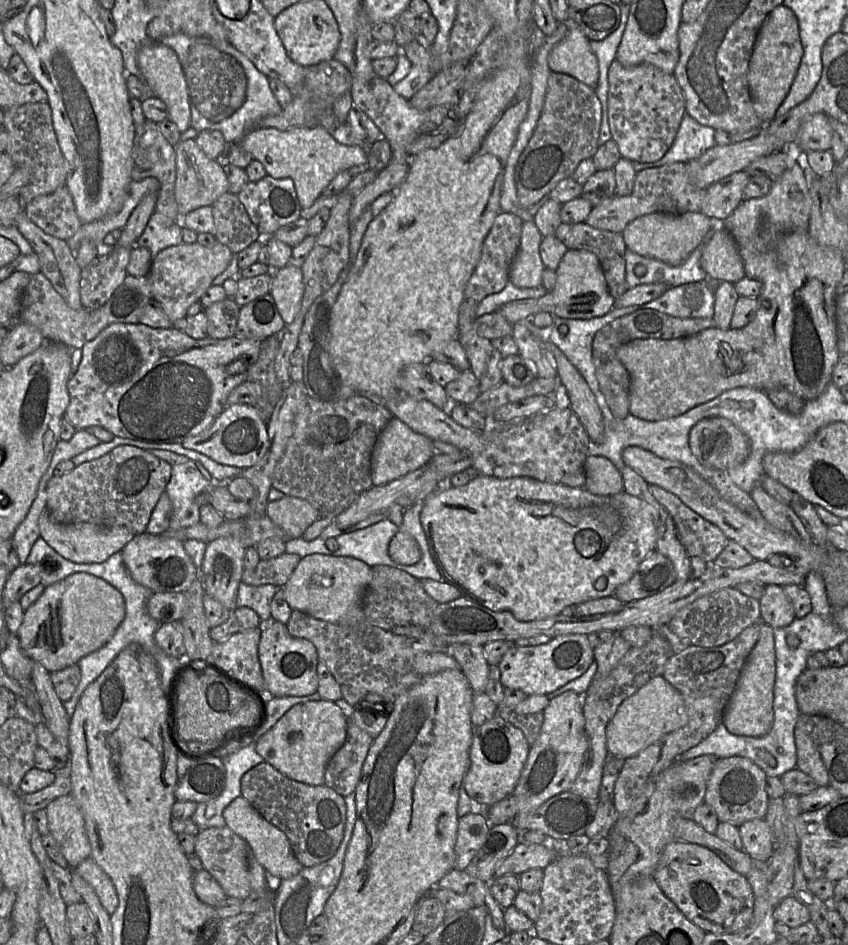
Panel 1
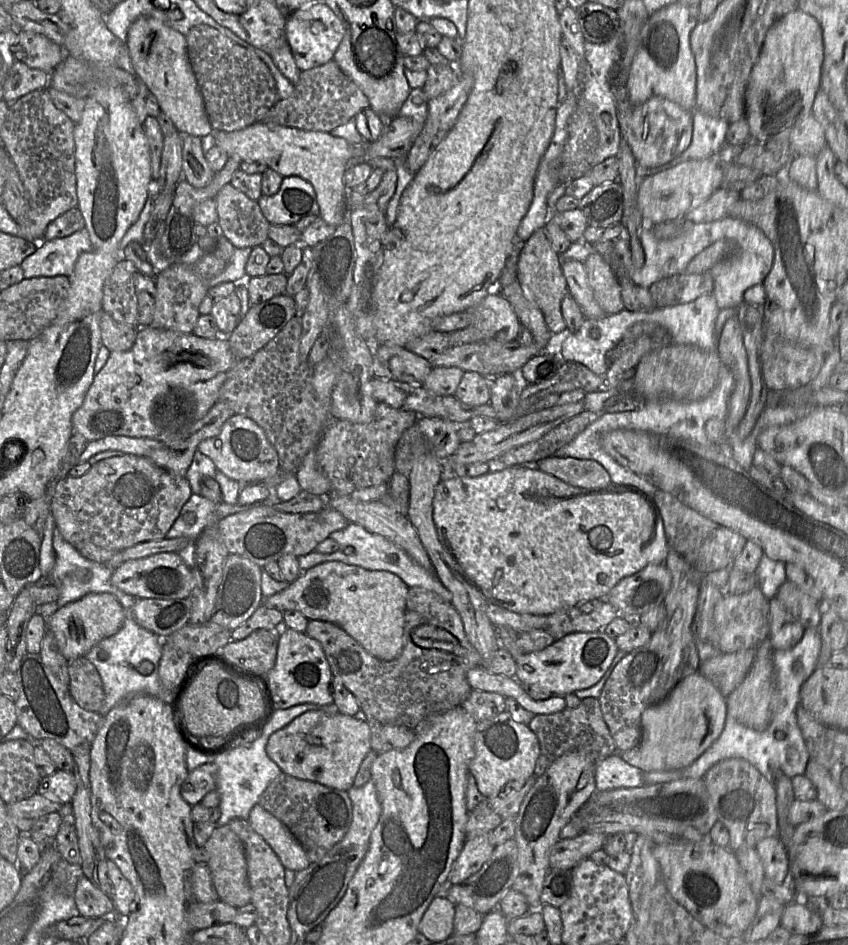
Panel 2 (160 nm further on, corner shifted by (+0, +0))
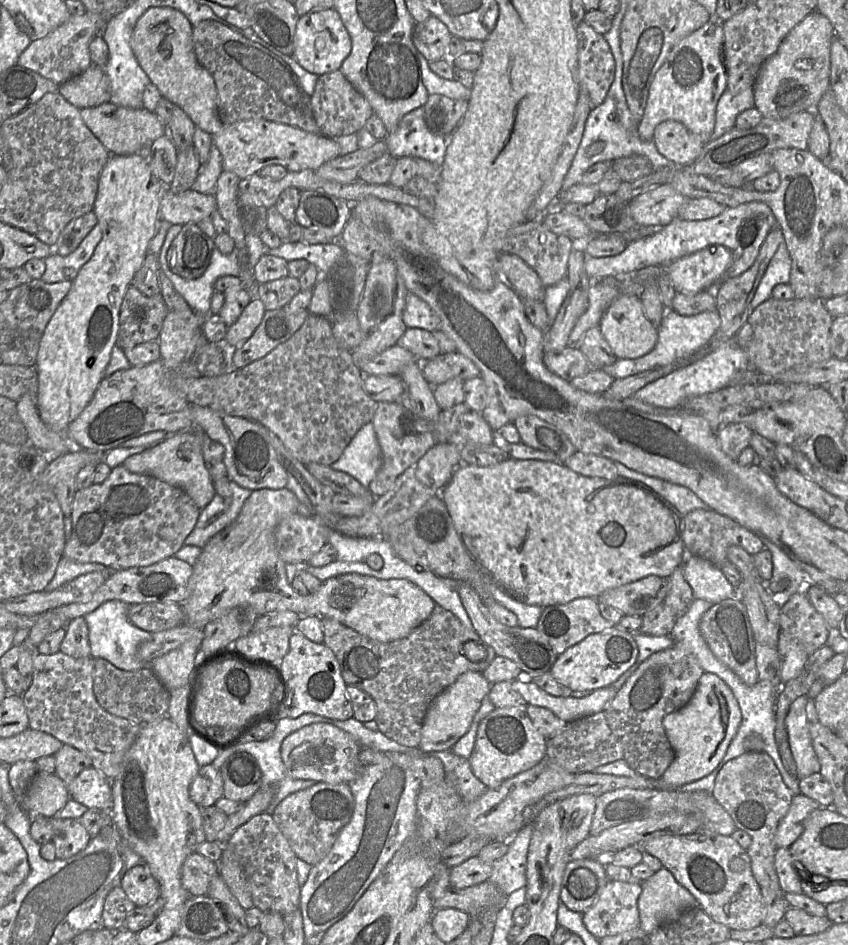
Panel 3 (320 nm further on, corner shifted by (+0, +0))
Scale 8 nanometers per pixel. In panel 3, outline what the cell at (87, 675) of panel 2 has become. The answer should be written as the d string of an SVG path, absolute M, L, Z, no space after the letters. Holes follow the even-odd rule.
M102 658L93 660L93 692L99 705L107 712L138 725L146 725L168 716L169 690L155 676L150 667L125 671Z

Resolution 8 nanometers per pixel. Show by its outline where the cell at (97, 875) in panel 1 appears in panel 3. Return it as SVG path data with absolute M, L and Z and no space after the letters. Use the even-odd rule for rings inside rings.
M141 863L129 869L120 886L136 907L154 903L160 896L160 886L149 868Z

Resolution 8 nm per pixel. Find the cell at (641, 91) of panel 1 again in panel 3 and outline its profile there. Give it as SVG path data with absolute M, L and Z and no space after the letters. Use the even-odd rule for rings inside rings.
M672 120L664 121L655 128L652 141L658 152L677 167L692 164L706 144L706 139Z

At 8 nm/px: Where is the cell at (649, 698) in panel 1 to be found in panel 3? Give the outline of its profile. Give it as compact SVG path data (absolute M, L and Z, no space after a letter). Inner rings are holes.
M704 672L690 701L662 721L675 758L660 779L658 789L678 789L713 772L725 756L742 720L737 699L714 673Z

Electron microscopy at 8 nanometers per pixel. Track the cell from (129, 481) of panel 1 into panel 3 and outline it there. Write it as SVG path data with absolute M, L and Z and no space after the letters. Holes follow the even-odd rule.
M124 465L111 469L107 479L75 492L72 528L65 542L63 557L79 563L100 563L111 570L142 567L173 556L183 545L197 522L200 509L182 489L149 475L135 474Z

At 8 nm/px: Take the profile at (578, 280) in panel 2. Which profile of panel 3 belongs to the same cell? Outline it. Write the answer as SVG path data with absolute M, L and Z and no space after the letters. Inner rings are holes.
M621 295L604 312L599 329L618 359L635 359L646 355L655 347L658 329L646 316L638 296Z

